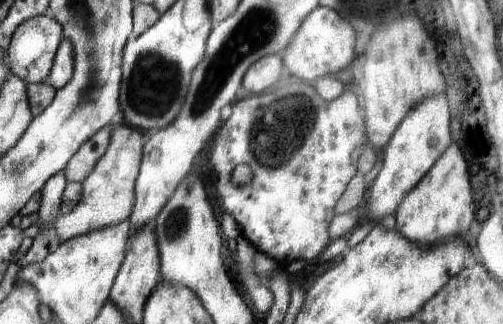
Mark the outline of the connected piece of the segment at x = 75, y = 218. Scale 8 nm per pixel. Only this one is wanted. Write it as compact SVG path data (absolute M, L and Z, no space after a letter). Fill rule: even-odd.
M122 122L114 125L105 153L98 159L91 174L81 182L80 202L69 212L70 216L58 215L57 219L54 219L53 227L58 233L60 243L129 218L134 206L135 180L139 173L142 155L142 133Z

